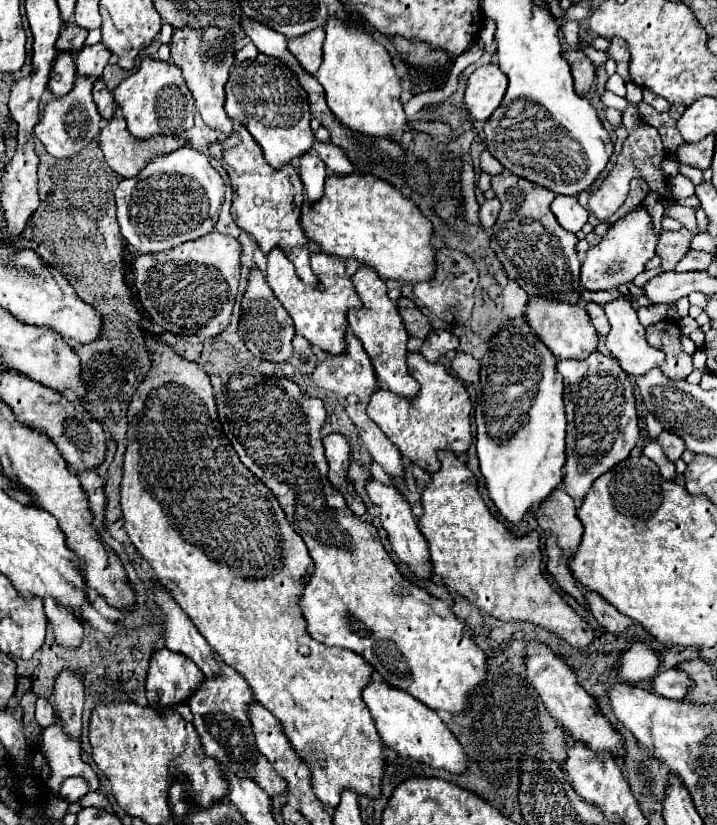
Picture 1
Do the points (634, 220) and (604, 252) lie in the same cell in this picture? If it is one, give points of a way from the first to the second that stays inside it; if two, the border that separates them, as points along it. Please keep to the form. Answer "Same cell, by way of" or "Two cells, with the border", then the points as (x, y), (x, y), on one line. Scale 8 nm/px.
Same cell, by way of (623, 239)

